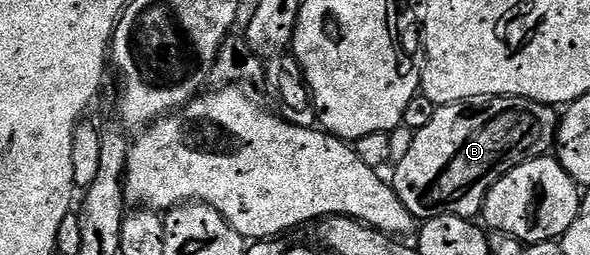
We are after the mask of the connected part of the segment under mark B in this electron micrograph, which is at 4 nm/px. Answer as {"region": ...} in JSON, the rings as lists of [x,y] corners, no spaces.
{"region":[[[487,97],[441,104],[432,121],[414,132],[411,149],[393,168],[393,189],[415,220],[441,215],[477,220],[487,193],[500,177],[555,146],[559,122],[553,106],[531,99]]]}

